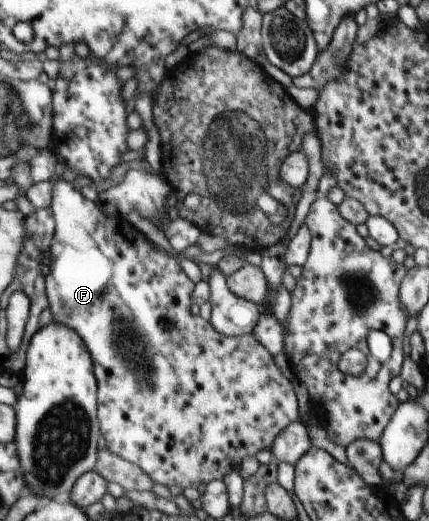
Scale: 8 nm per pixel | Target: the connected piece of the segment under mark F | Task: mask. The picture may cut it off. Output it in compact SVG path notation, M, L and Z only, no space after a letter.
M55 175L51 181L51 210L55 219L55 232L47 257L50 273L45 277L48 307L52 312L53 321L64 323L66 327L72 328L72 331L76 331L90 351L94 377L98 379L98 421L103 428L107 448L118 457L138 465L156 484L198 489L201 483L208 485L215 480L224 479L227 474L238 469L244 457L255 457L259 451L272 447L276 436L280 435L290 423L298 420L300 415L291 377L280 364L276 365L273 355L253 334L228 337L218 333L209 321L202 316L198 317L198 313L192 315L190 307L192 307L194 283L170 255L166 255L156 245L152 245L152 242L148 242L147 237L136 230L123 215L112 217L103 210L99 202L86 199L74 189L72 182L64 181L62 177Z

